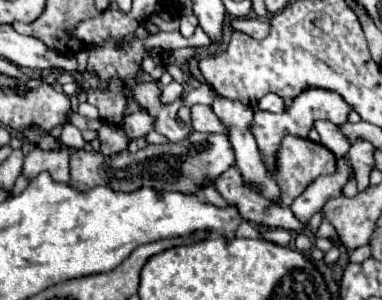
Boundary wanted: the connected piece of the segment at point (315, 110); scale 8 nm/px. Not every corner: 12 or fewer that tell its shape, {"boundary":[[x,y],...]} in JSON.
{"boundary":[[309,88],[281,114],[255,112],[249,130],[275,172],[285,134],[307,138],[315,120],[347,122],[339,94]]}

